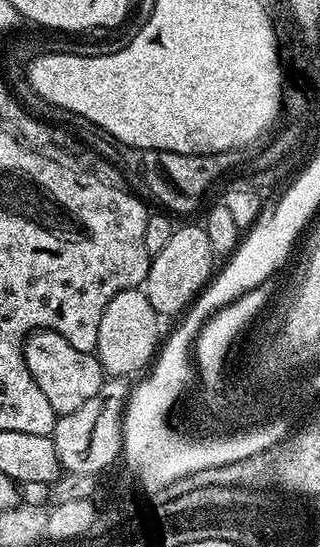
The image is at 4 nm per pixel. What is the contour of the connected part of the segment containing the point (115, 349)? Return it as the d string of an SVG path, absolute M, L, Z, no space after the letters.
M141 287L129 288L116 294L112 302L104 306L104 314L100 314L96 355L102 363L103 373L114 378L130 378L133 377L133 372L141 373L153 361L160 347L158 323L158 312L152 306L152 302L148 302Z

